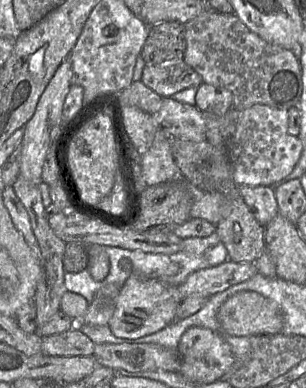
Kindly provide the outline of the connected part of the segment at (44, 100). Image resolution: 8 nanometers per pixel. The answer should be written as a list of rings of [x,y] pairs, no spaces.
[[[67,57],[60,64],[42,93],[34,115],[23,127],[24,137],[22,141],[21,164],[18,177],[37,186],[43,182],[42,169],[48,150],[57,140],[61,127],[64,124],[63,105],[71,87],[71,77],[72,65],[69,57]]]

